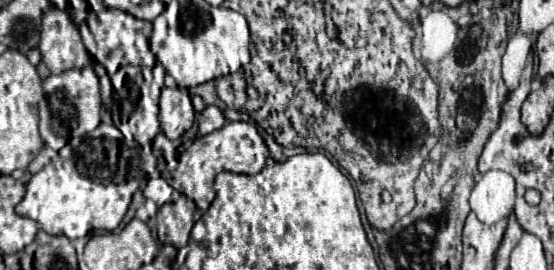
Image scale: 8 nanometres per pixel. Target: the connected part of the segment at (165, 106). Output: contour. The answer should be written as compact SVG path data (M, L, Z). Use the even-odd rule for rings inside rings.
M165 87L159 107L161 129L169 139L179 139L193 125L195 110L187 89Z

